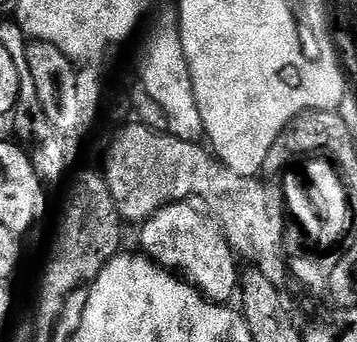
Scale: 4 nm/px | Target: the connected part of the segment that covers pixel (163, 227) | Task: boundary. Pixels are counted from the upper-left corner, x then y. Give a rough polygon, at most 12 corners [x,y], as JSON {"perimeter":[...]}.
{"perimeter":[[187,202],[142,223],[143,254],[226,303],[236,255]]}

